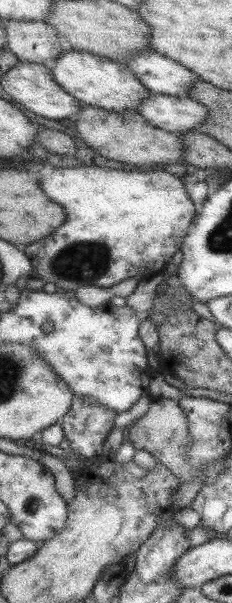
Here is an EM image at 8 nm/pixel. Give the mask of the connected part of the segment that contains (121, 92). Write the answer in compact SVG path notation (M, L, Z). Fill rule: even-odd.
M66 47L50 70L55 82L82 105L97 106L115 113L123 113L125 109L137 111L139 103L151 95L151 90L141 84L135 72L126 68L126 64L79 49Z

